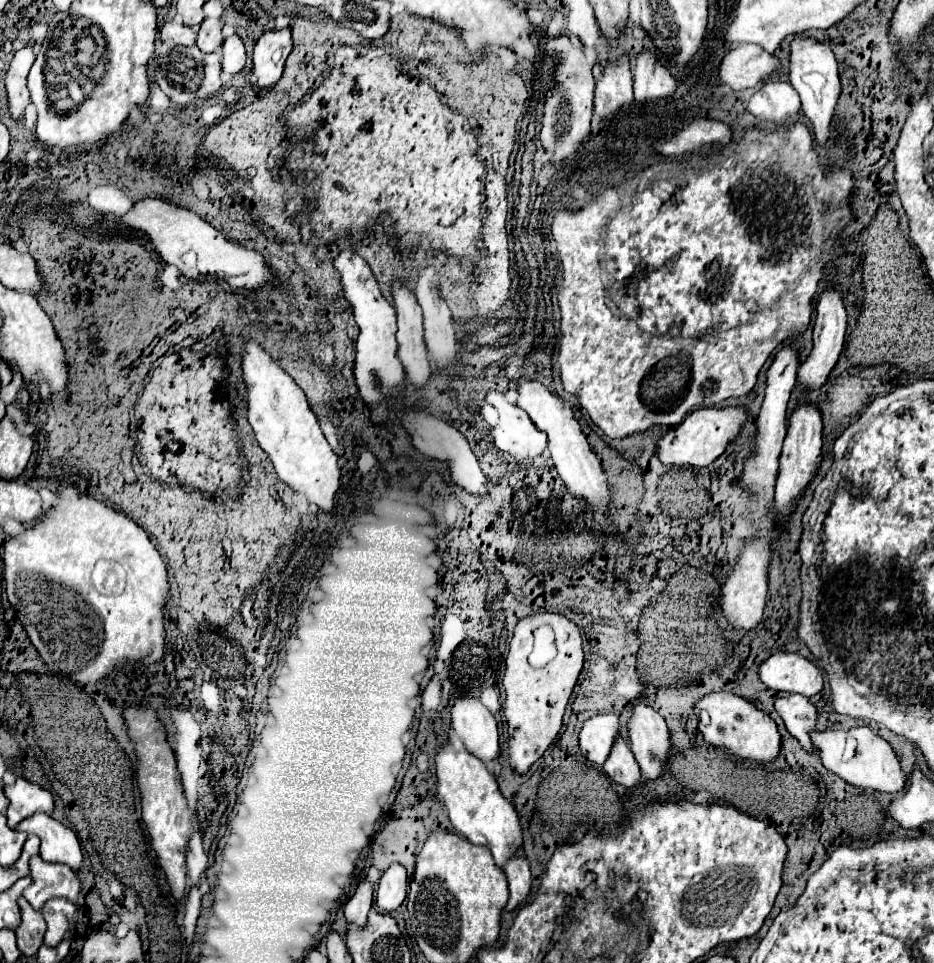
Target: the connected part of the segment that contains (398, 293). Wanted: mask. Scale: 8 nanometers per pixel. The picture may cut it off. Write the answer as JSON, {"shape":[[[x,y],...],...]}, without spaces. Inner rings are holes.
{"shape":[[[395,278],[391,282],[391,296],[393,296],[393,308],[397,312],[399,360],[405,368],[409,380],[419,388],[431,376],[427,348],[425,348],[425,340],[423,340],[421,306],[417,304],[413,290],[409,290],[403,284],[403,280],[399,280],[399,278]]]}

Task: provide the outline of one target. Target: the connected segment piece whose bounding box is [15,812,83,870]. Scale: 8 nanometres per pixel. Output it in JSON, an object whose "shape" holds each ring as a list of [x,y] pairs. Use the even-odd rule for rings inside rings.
{"shape":[[[35,812],[21,820],[15,830],[35,834],[41,840],[39,846],[39,856],[45,862],[61,862],[71,866],[73,870],[81,868],[83,856],[81,856],[81,846],[75,836],[75,832],[61,822],[53,820],[49,814]]]}

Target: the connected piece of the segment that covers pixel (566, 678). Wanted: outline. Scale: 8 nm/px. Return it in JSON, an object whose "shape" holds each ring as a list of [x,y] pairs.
{"shape":[[[537,612],[533,616],[519,620],[519,624],[515,626],[513,640],[509,644],[507,670],[503,678],[503,686],[505,686],[503,714],[507,718],[507,732],[509,732],[507,760],[515,774],[523,776],[543,756],[549,744],[557,738],[557,732],[561,730],[561,720],[563,720],[567,700],[581,674],[581,668],[583,668],[581,636],[579,636],[577,626],[571,620],[567,620],[561,614],[549,614],[549,612]]]}

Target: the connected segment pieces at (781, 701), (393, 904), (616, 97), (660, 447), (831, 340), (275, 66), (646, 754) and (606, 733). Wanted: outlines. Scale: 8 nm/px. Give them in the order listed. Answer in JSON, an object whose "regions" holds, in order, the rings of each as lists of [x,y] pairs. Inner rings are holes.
{"regions":[[[[787,694],[775,700],[775,710],[783,718],[787,732],[793,738],[797,738],[805,750],[813,752],[809,732],[815,730],[815,722],[817,722],[815,706],[801,694]]],[[[401,864],[389,866],[383,872],[379,886],[377,886],[377,898],[375,898],[377,908],[383,912],[397,910],[405,902],[407,886],[409,886],[409,880],[407,880],[405,868]]],[[[621,54],[615,62],[607,62],[601,78],[597,80],[595,88],[595,112],[599,118],[611,118],[623,104],[633,102],[633,72],[631,72],[631,62],[627,54]]],[[[735,406],[721,408],[721,410],[715,410],[715,408],[693,410],[685,416],[683,424],[679,424],[677,428],[671,428],[657,442],[655,454],[657,454],[659,462],[665,466],[695,466],[695,468],[709,466],[735,440],[735,436],[739,434],[745,420],[747,420],[747,412],[743,408],[735,408]]],[[[835,288],[825,290],[819,300],[817,300],[817,320],[815,320],[815,328],[813,328],[813,350],[811,354],[799,362],[797,366],[797,386],[801,388],[799,392],[811,392],[821,388],[827,382],[827,376],[831,374],[831,370],[835,368],[839,354],[843,350],[843,338],[845,338],[845,328],[847,328],[847,314],[845,314],[845,306],[841,300],[841,294]]],[[[291,28],[267,30],[255,44],[251,82],[257,90],[269,88],[279,82],[285,60],[291,52]]],[[[635,704],[629,716],[629,748],[649,780],[661,776],[669,758],[669,728],[665,720],[647,704]]],[[[597,714],[585,720],[579,732],[581,754],[589,762],[601,766],[609,756],[613,740],[617,738],[617,728],[619,728],[619,718],[615,714]]]]}

